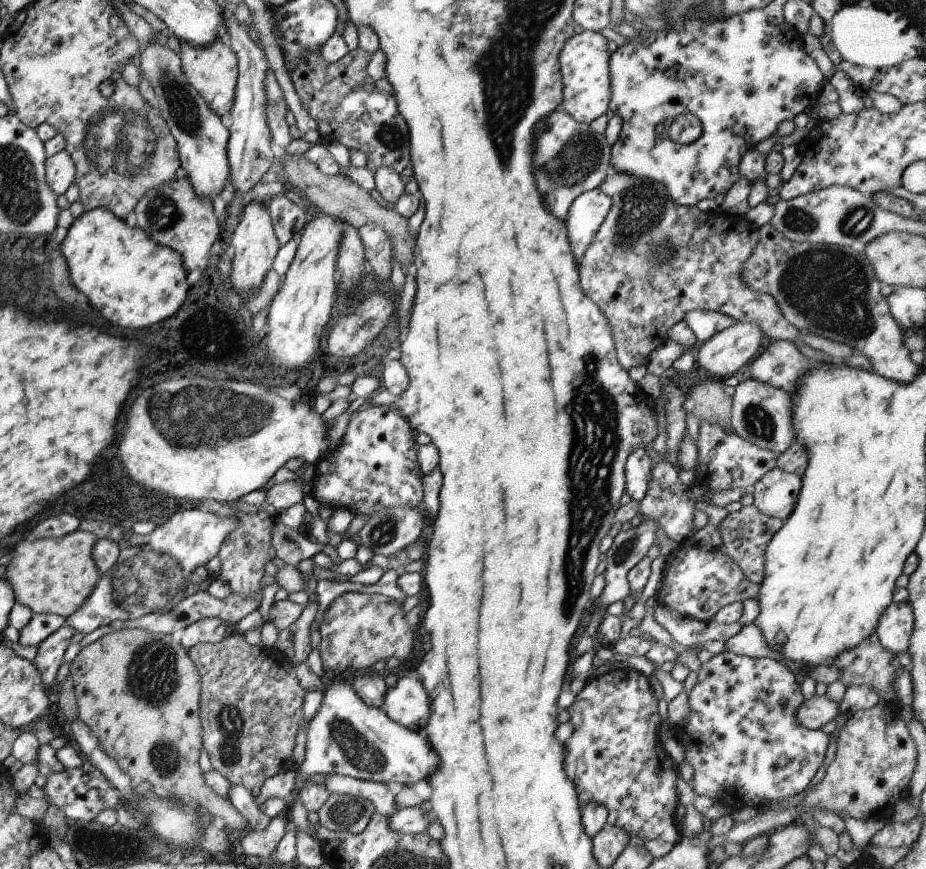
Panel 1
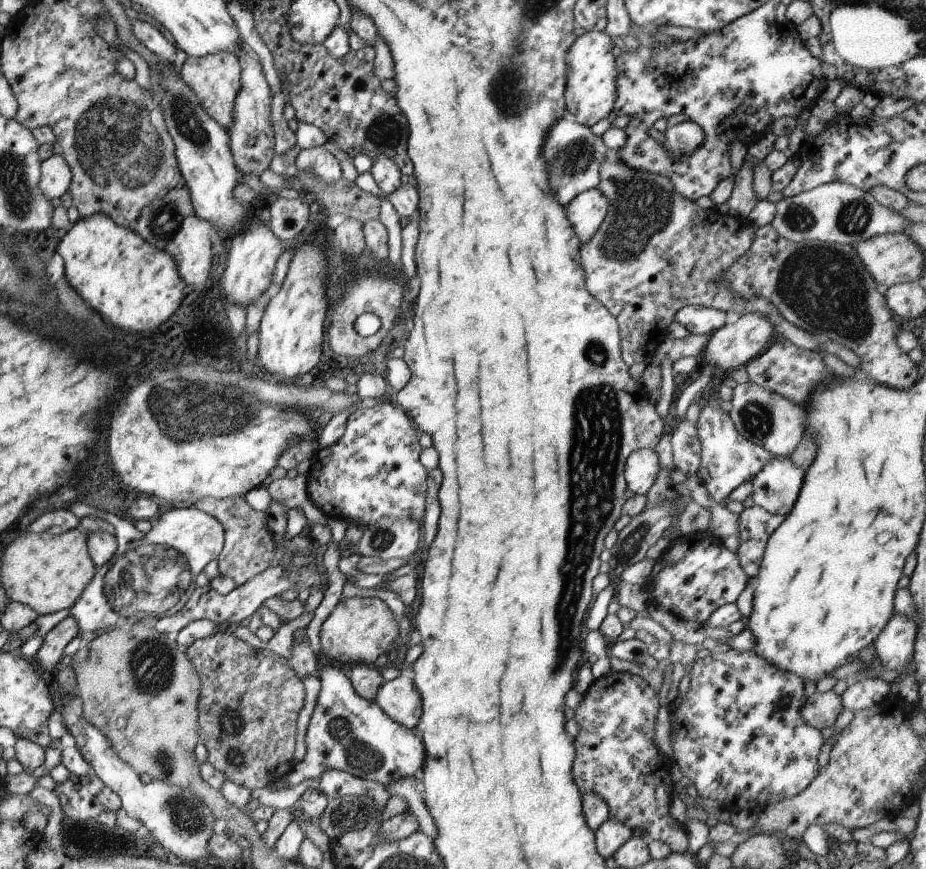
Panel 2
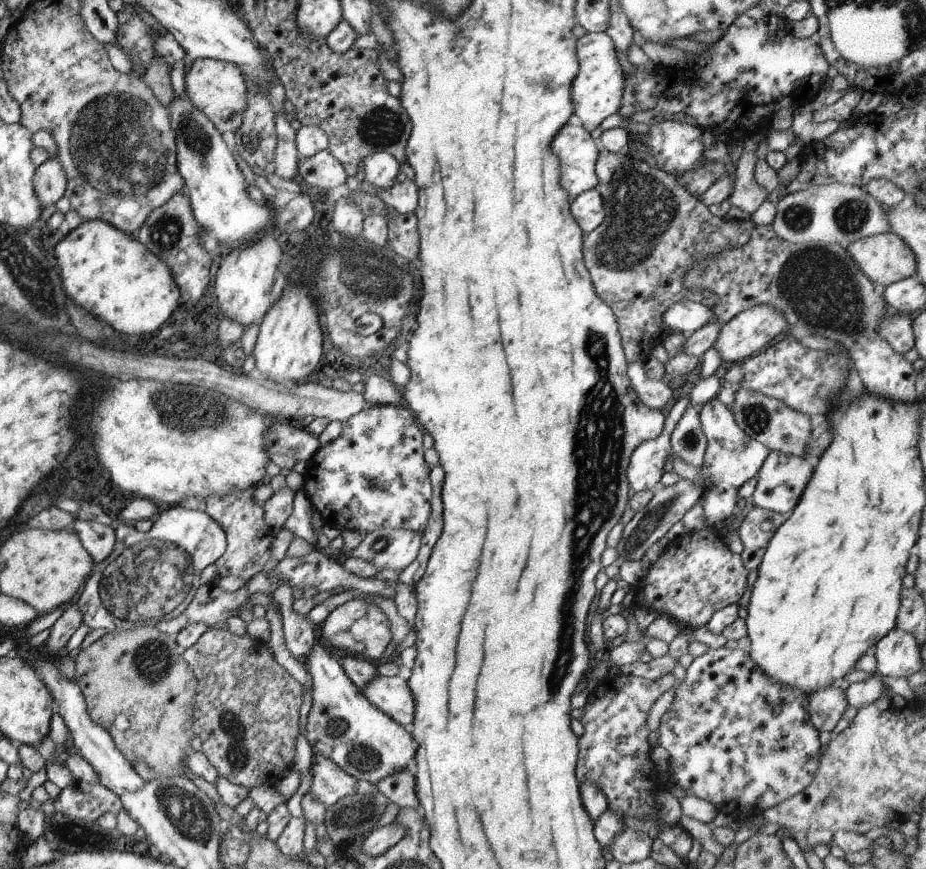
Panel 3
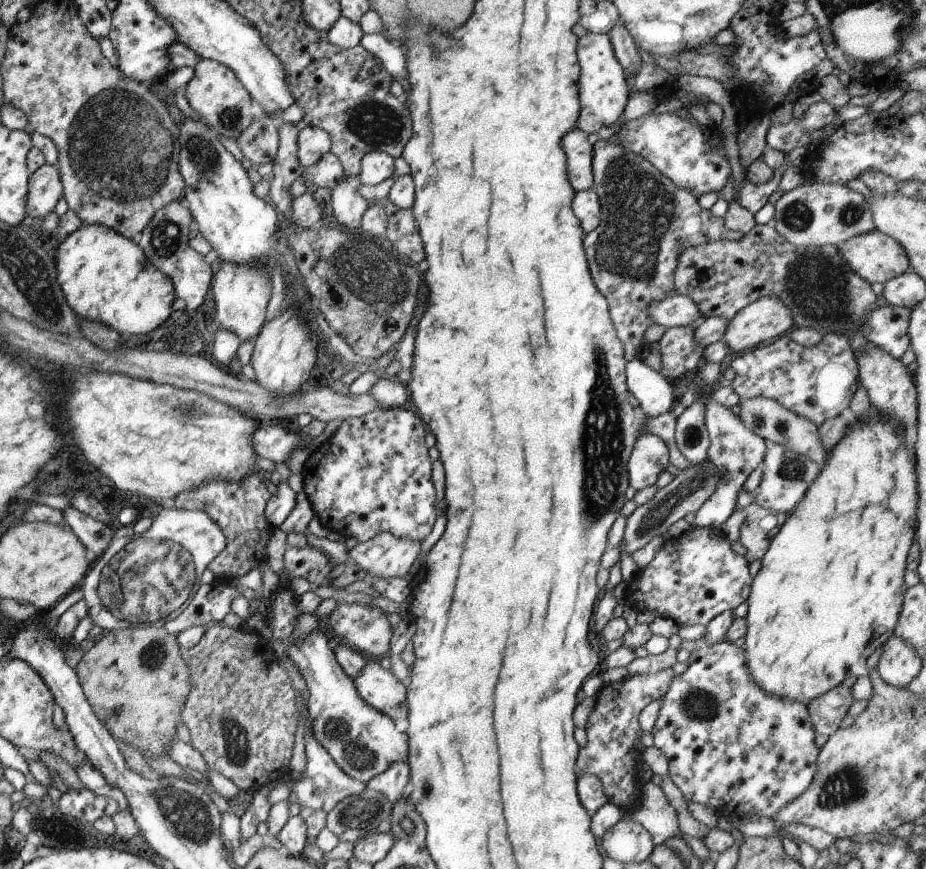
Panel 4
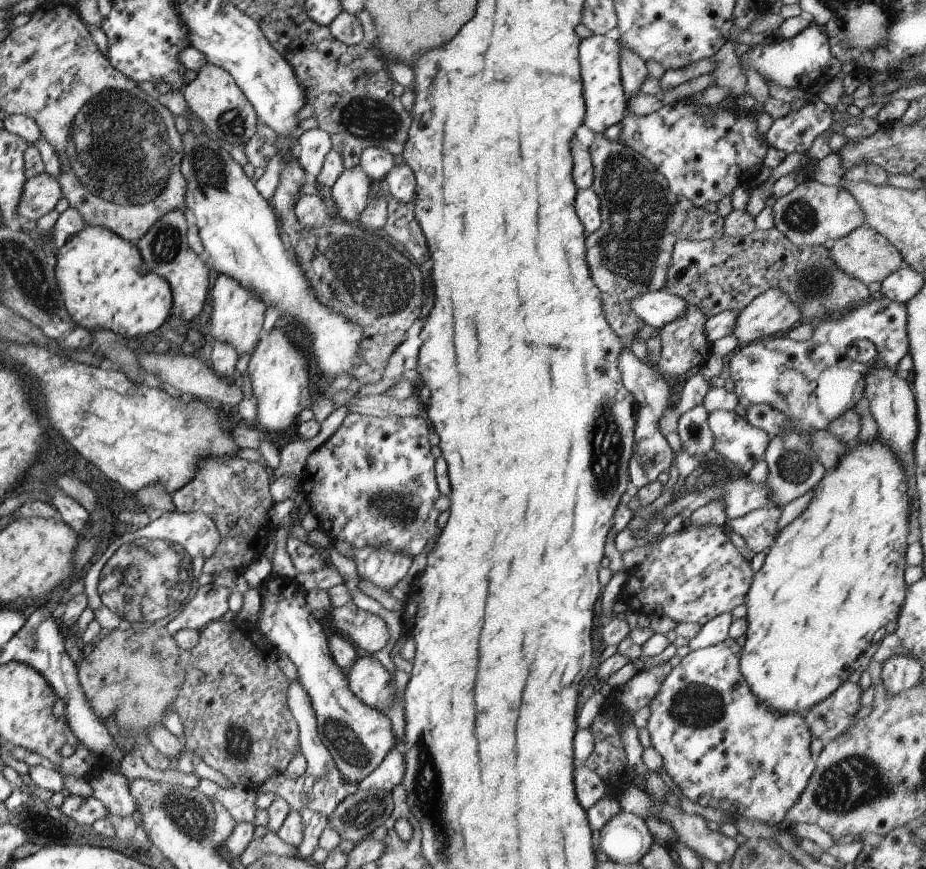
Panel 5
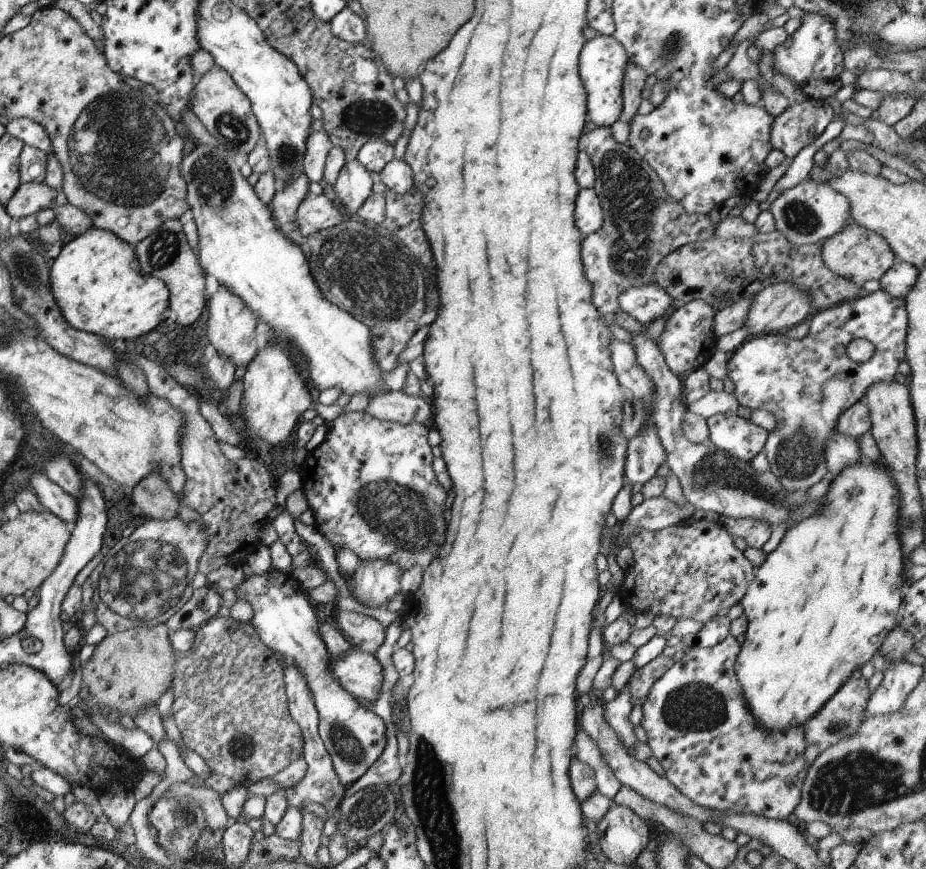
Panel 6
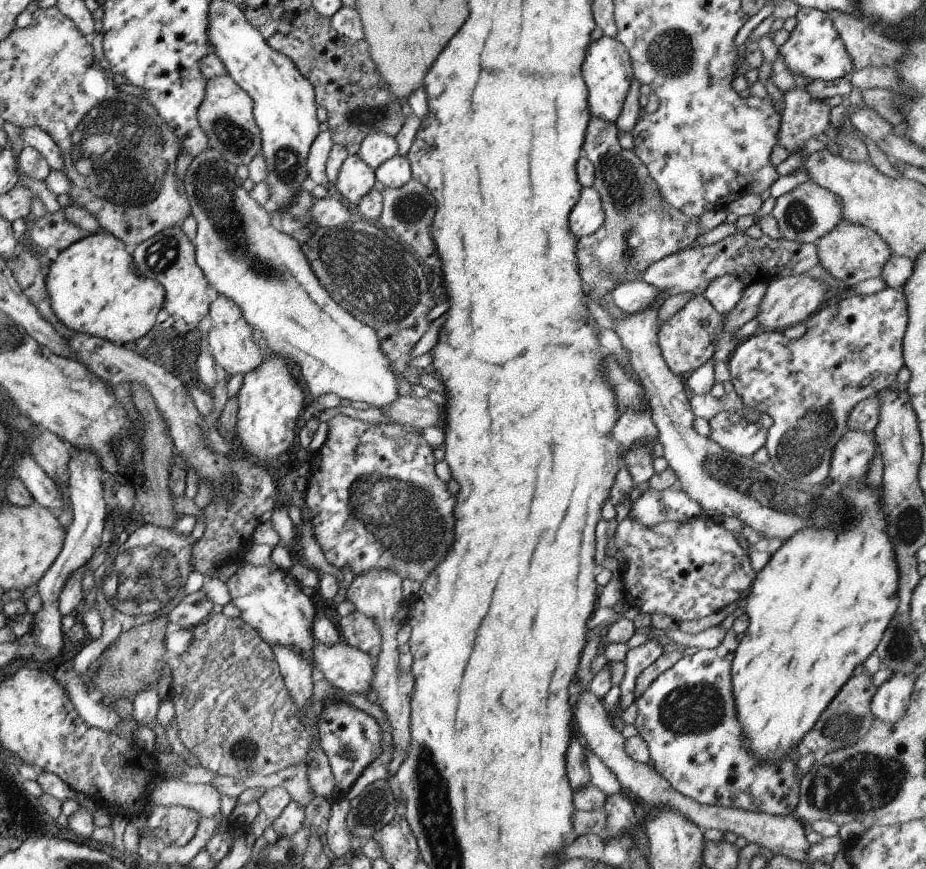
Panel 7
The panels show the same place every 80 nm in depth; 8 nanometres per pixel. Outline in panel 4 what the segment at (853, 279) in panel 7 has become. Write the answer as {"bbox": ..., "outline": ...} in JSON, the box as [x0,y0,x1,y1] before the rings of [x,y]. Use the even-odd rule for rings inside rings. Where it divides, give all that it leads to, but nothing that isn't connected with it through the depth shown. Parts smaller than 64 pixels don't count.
{"bbox":[837,229,909,285],"outline":[[[876,229],[845,240],[837,252],[849,270],[869,285],[884,284],[909,269],[903,248]]]}

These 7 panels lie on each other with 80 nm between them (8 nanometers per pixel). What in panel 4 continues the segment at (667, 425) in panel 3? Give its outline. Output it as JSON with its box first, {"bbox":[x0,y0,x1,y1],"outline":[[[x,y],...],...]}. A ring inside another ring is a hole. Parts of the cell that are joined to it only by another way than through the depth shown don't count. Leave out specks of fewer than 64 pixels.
{"bbox":[624,358,683,490],"outline":[[[637,358],[626,361],[624,376],[627,390],[647,418],[657,418],[671,410],[676,419],[683,412],[682,405],[672,396],[670,382],[643,361]],[[641,432],[635,438],[631,455],[626,466],[628,486],[633,490],[642,490],[655,485],[657,477],[669,463],[669,450],[659,436]]]}

